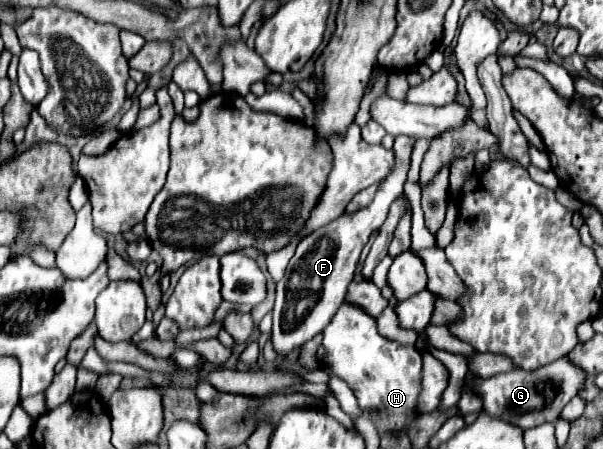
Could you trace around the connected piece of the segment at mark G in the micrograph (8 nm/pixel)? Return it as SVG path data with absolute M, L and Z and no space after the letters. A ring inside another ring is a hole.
M561 357L545 365L545 369L537 369L537 373L521 373L521 369L515 369L485 381L467 381L465 389L471 389L483 399L483 409L489 415L505 419L523 429L531 429L543 423L553 423L557 413L561 413L561 409L585 389L585 381L587 373L573 365L569 357Z

